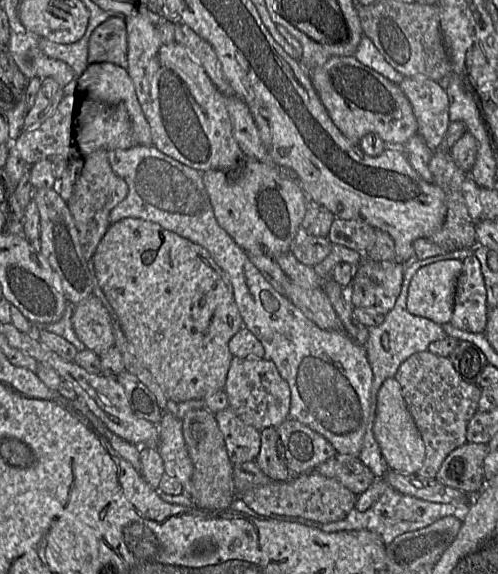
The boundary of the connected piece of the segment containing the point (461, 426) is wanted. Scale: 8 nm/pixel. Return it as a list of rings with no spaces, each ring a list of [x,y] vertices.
[[[427,350],[406,359],[394,378],[401,386],[407,408],[425,445],[425,458],[416,474],[435,479],[448,454],[467,442],[467,425],[478,411],[482,388],[463,381],[448,357],[436,356]]]

